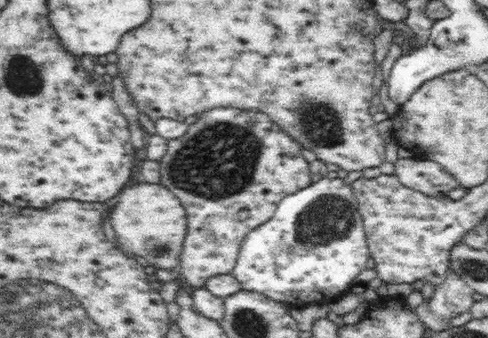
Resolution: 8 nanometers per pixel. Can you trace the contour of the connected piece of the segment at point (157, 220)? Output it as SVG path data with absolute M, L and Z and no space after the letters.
M137 183L123 188L110 213L110 222L121 247L132 255L141 255L156 269L177 270L182 243L187 231L187 216L179 198L160 184Z

